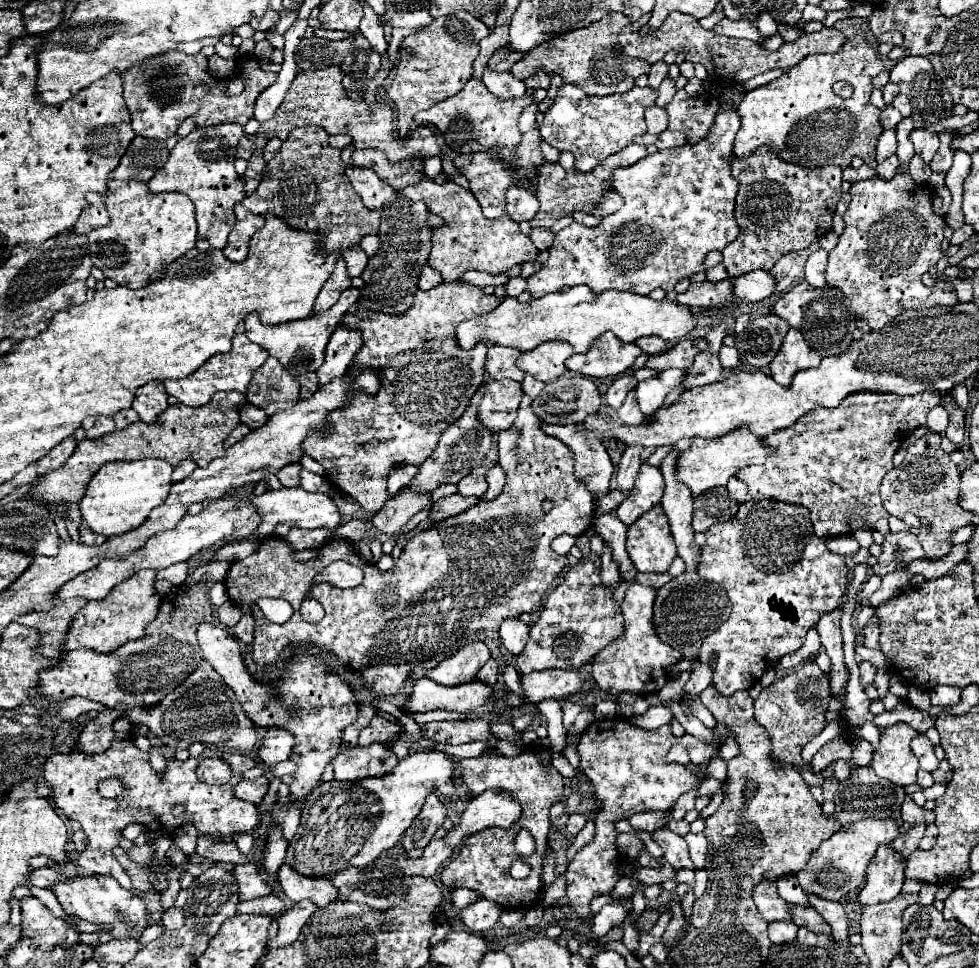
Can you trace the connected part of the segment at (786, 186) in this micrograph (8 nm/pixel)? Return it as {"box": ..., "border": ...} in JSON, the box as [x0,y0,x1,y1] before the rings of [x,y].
{"box":[723,146,843,278],"border":[[[763,146],[749,156],[733,156],[731,172],[739,182],[735,218],[741,226],[741,234],[723,250],[723,266],[729,278],[753,270],[771,270],[781,256],[807,248],[831,230],[831,218],[843,194],[841,168],[801,168],[783,162],[769,146]]]}

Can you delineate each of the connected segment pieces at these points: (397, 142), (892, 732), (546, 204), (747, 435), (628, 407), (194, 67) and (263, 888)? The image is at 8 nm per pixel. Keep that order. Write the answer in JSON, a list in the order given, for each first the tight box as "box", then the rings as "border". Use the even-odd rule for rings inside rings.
[{"box":[259,66,443,162],"border":[[[339,66],[297,72],[291,88],[285,94],[283,104],[277,108],[277,112],[273,114],[271,120],[267,120],[259,126],[261,132],[285,140],[293,128],[317,124],[317,126],[323,126],[329,134],[349,134],[356,149],[374,148],[384,151],[391,162],[405,160],[407,156],[411,156],[415,152],[423,152],[425,158],[443,156],[439,150],[437,138],[429,128],[419,126],[417,130],[411,132],[411,136],[397,138],[393,132],[391,106],[385,100],[377,100],[371,106],[365,100],[351,100],[347,96],[347,90],[343,90],[341,78],[343,78],[343,74],[341,74]]]},{"box":[871,722,919,786],"border":[[[903,722],[883,730],[879,750],[873,754],[871,762],[879,778],[885,778],[897,786],[915,784],[919,762],[909,746],[915,736],[917,732]]]},{"box":[529,144,647,228],"border":[[[629,144],[627,148],[619,150],[617,154],[609,156],[605,162],[597,164],[591,172],[587,174],[581,174],[577,170],[565,170],[563,166],[559,164],[553,164],[549,160],[543,160],[543,166],[539,170],[539,178],[537,178],[537,198],[541,202],[541,208],[537,212],[537,216],[529,222],[533,228],[551,228],[557,218],[563,218],[563,216],[571,216],[573,212],[577,210],[585,210],[585,212],[593,212],[595,210],[595,204],[597,200],[607,192],[611,190],[609,186],[609,178],[613,174],[615,168],[621,168],[621,166],[631,166],[635,162],[639,162],[641,158],[647,156],[647,148],[645,146],[639,146],[639,144]]]},{"box":[677,426,771,496],"border":[[[741,426],[725,436],[719,438],[693,438],[693,444],[689,450],[681,452],[679,458],[679,466],[677,466],[677,478],[681,478],[681,482],[685,482],[693,496],[699,496],[701,492],[709,490],[709,488],[717,488],[717,486],[725,486],[727,480],[731,476],[735,476],[739,470],[743,470],[745,466],[751,464],[761,464],[767,460],[767,456],[771,454],[769,448],[765,448],[765,440],[761,436],[755,436],[749,426]]]},{"box":[617,390,645,426],"border":[[[631,390],[623,402],[623,406],[617,410],[617,416],[623,424],[627,426],[641,426],[645,422],[645,416],[641,414],[637,400],[635,400],[635,390]]]},{"box":[123,52,277,140],"border":[[[167,52],[163,56],[155,56],[147,66],[131,68],[123,74],[123,98],[131,110],[131,126],[137,136],[167,140],[173,136],[187,116],[195,116],[199,120],[197,126],[217,126],[225,122],[235,122],[245,126],[253,118],[253,106],[257,96],[269,88],[277,80],[277,72],[261,70],[261,62],[257,56],[243,56],[235,62],[233,72],[227,78],[215,78],[209,74],[207,58],[203,54],[183,54],[183,52]],[[235,76],[245,76],[245,88],[239,96],[229,96],[227,86]]]},{"box":[231,862,271,900],"border":[[[253,862],[233,866],[231,874],[239,884],[239,900],[253,900],[253,898],[271,894],[271,888],[265,882],[265,876]]]}]

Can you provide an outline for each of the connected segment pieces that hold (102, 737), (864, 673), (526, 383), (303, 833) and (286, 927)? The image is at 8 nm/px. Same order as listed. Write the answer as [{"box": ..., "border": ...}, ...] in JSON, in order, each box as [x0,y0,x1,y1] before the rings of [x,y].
[{"box":[75,710,125,754],"border":[[[103,710],[95,720],[91,720],[75,746],[75,750],[85,750],[85,754],[101,754],[111,746],[114,737],[113,722],[123,718],[125,710]]]},{"box":[859,662,875,688],"border":[[[861,662],[859,668],[861,668],[861,684],[863,684],[863,688],[867,684],[873,684],[873,680],[875,680],[875,666],[871,662]]]},{"box":[523,374,543,398],"border":[[[525,374],[525,380],[523,380],[523,392],[529,396],[529,398],[537,398],[539,394],[541,394],[541,390],[543,390],[543,382],[539,382],[539,380],[535,380],[531,374]]]},{"box":[289,750,455,880],"border":[[[417,750],[407,754],[385,778],[365,778],[361,782],[323,782],[301,804],[301,826],[289,842],[289,866],[311,878],[333,880],[345,866],[363,868],[381,852],[393,848],[403,832],[421,812],[431,792],[453,796],[455,762],[443,750]]]},{"box":[267,902,317,948],"border":[[[297,902],[293,906],[289,906],[283,914],[277,916],[279,930],[277,930],[277,936],[267,942],[267,948],[283,948],[283,946],[293,944],[303,928],[303,924],[309,920],[309,916],[315,910],[317,910],[317,906],[313,906],[313,902]]]}]

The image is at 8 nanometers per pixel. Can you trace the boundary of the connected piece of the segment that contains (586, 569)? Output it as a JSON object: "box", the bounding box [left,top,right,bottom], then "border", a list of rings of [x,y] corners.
{"box":[517,554,623,674],"border":[[[585,554],[547,596],[539,620],[531,626],[529,642],[521,656],[517,656],[517,668],[521,674],[547,668],[579,670],[607,644],[621,638],[623,626],[623,614],[615,600],[615,590],[601,582],[601,570],[595,566],[591,556]]]}

